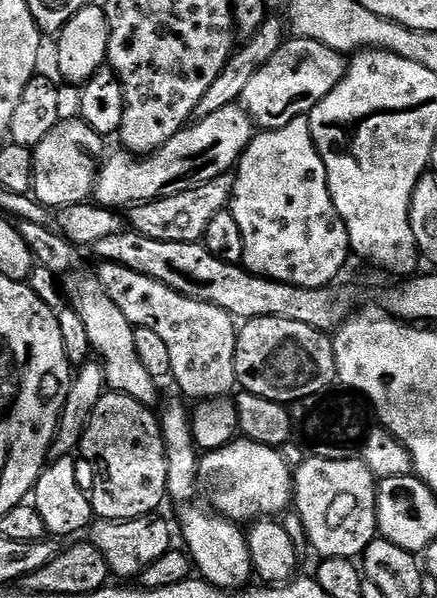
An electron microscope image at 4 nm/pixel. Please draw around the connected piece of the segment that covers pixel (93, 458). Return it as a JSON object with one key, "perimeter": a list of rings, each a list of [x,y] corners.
{"perimeter":[[[114,392],[104,393],[97,408],[91,413],[87,431],[83,433],[81,455],[99,477],[95,487],[89,490],[91,508],[96,519],[104,522],[132,522],[135,518],[146,518],[154,515],[163,498],[168,497],[167,446],[163,442],[160,419],[156,415],[154,418],[151,413],[148,407],[142,406],[137,400]]]}

